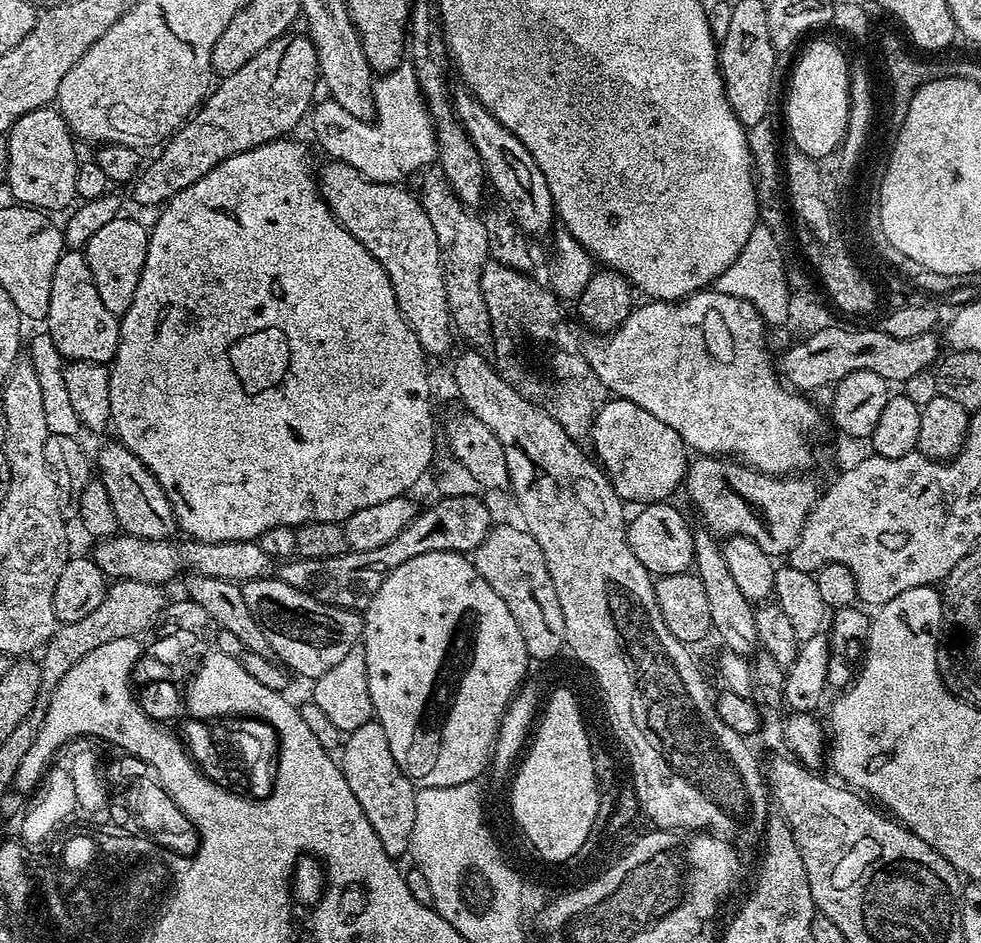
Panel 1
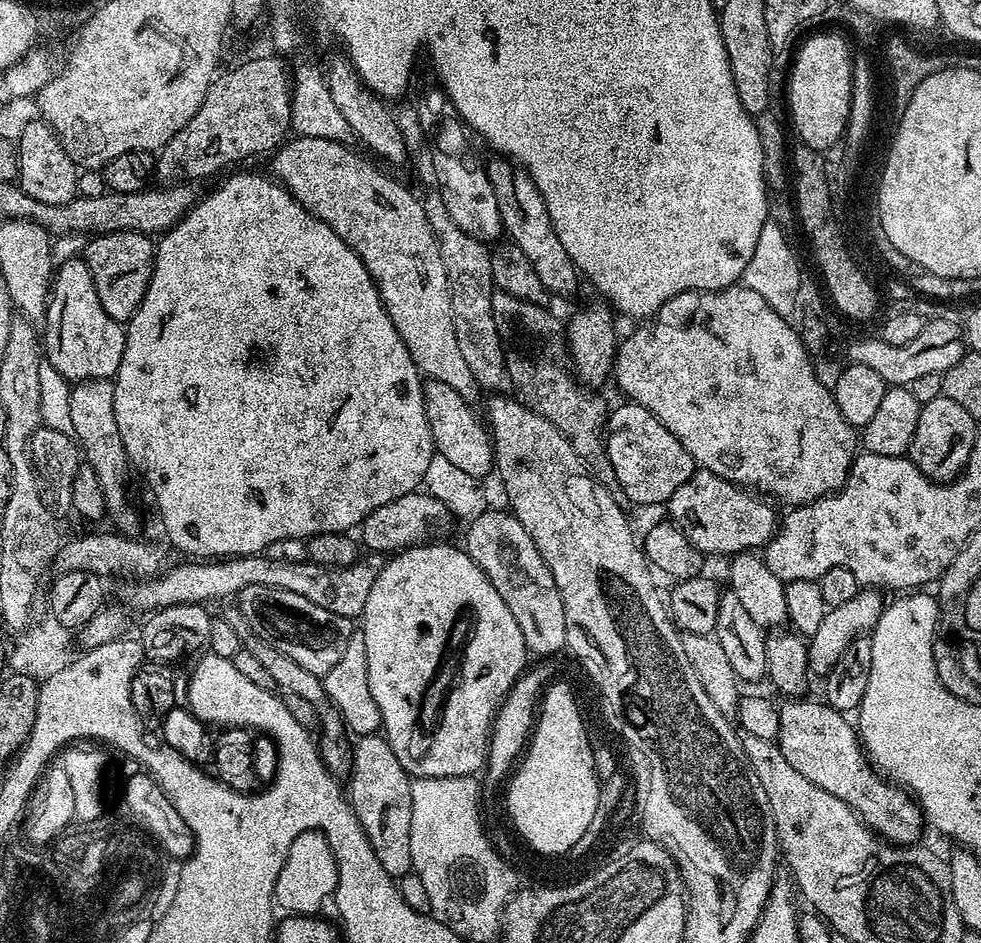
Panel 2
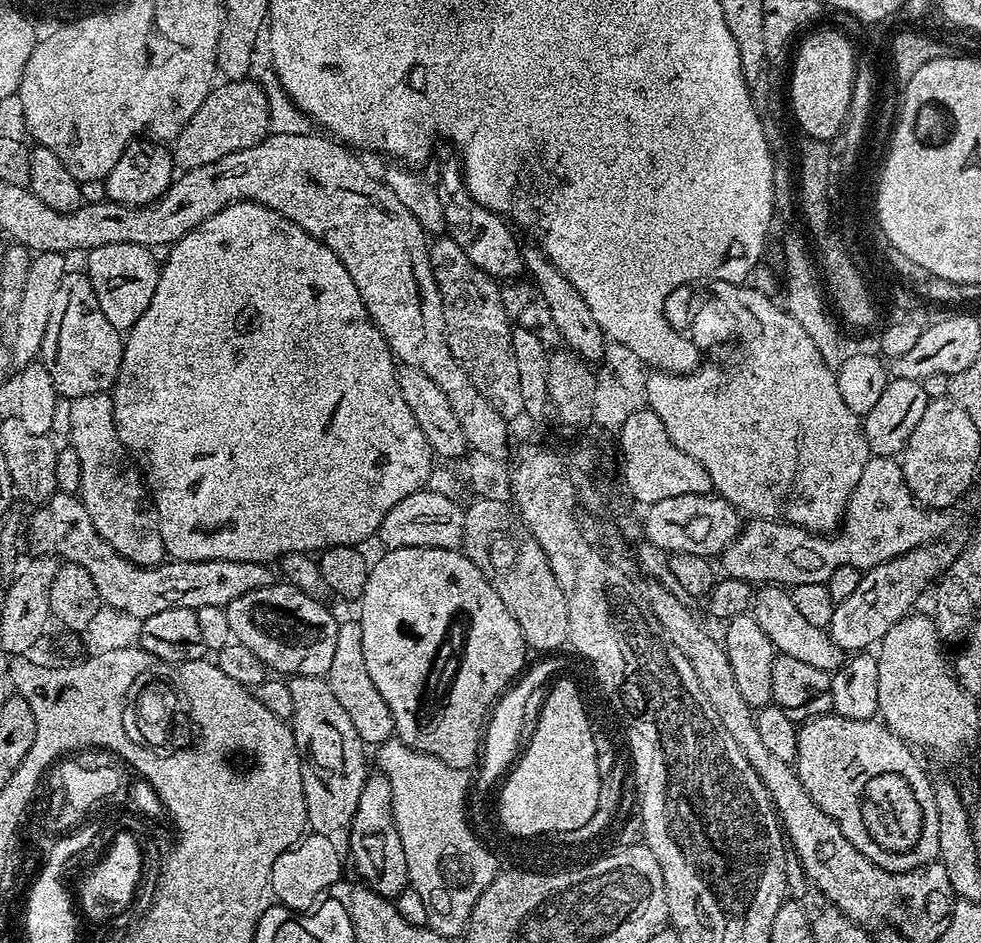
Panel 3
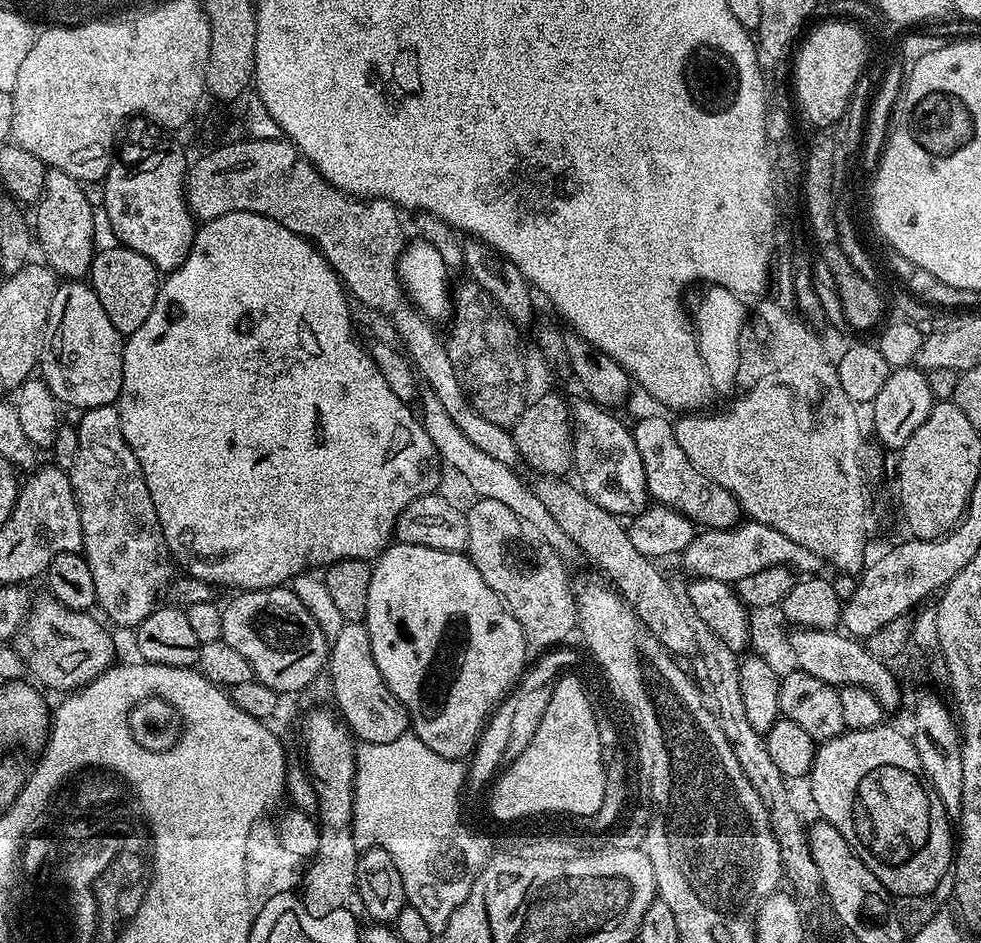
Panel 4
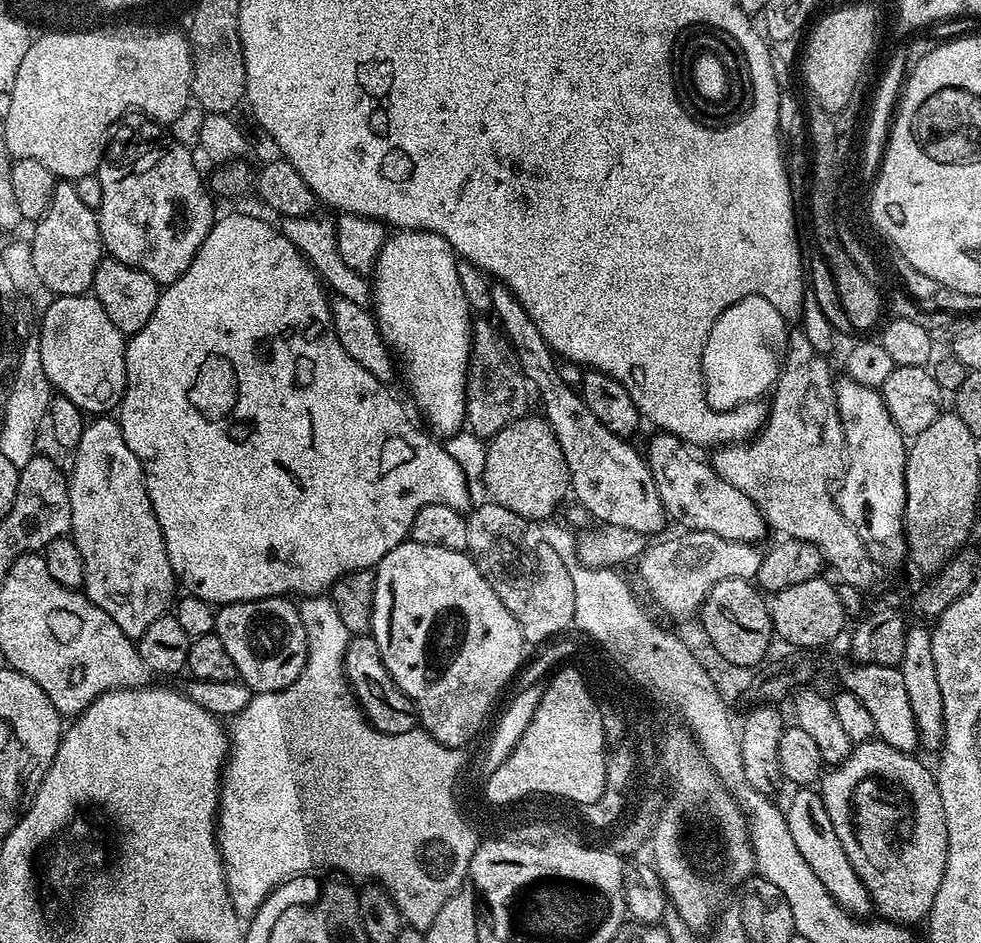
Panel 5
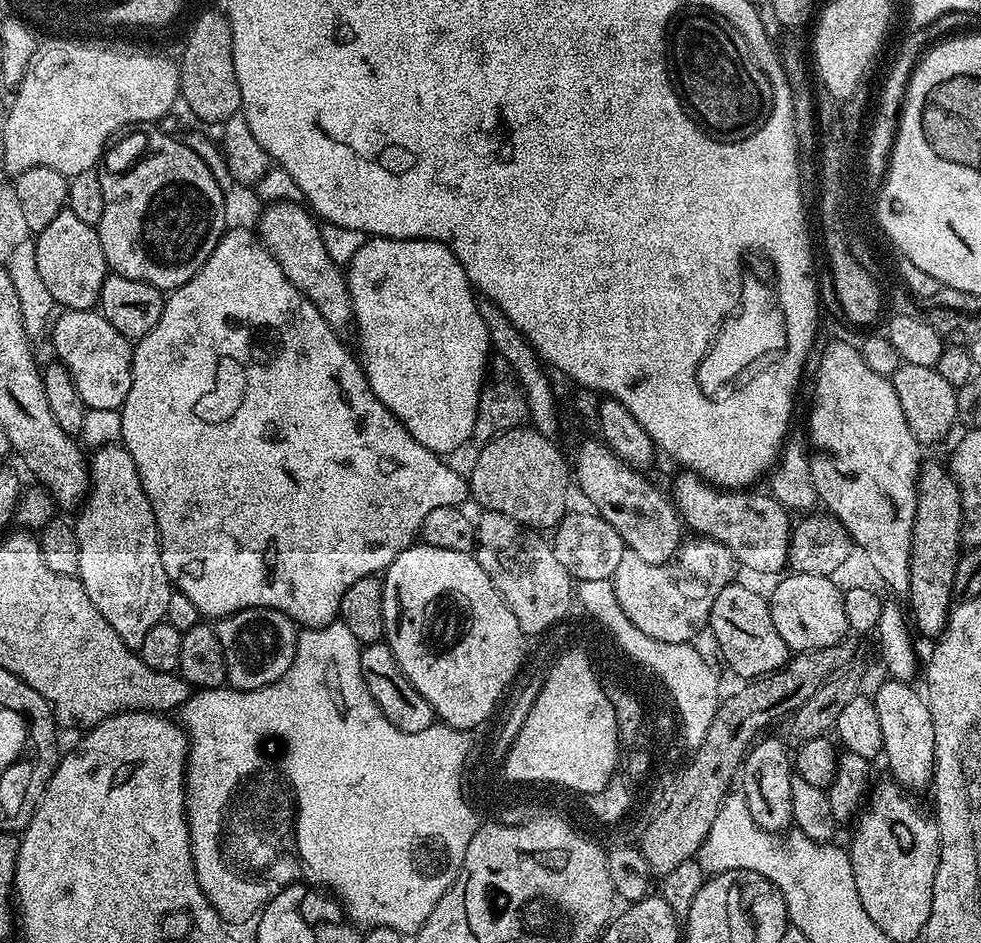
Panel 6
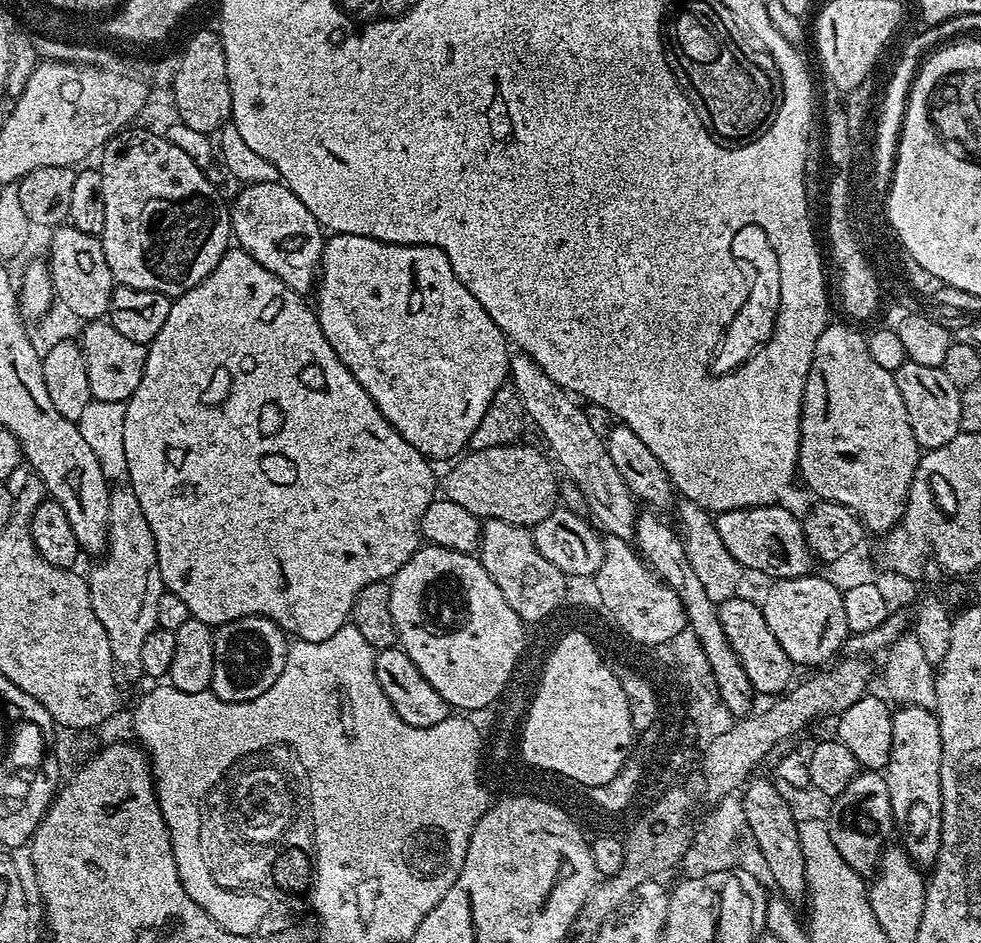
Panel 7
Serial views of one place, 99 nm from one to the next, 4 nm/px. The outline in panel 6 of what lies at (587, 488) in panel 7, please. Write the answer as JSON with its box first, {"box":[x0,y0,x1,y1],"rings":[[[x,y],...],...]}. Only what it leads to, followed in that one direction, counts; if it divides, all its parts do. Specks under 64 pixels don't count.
{"box":[478,299,560,437],"rings":[[[481,299],[478,303],[478,314],[482,314],[482,322],[486,322],[488,339],[495,355],[508,363],[509,369],[520,382],[520,388],[526,398],[531,427],[537,428],[544,436],[555,437],[556,427],[560,424],[560,416],[556,413],[556,392],[552,389],[547,374],[543,372],[545,369],[542,367],[540,357],[532,345],[520,335],[520,331],[513,326],[510,318],[506,318],[506,314],[502,314],[502,310],[492,300]]]}

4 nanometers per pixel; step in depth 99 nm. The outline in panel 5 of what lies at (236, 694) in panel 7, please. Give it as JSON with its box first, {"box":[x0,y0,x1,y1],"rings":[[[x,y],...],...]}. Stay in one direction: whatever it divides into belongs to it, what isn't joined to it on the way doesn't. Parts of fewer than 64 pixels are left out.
{"box":[215,596,306,693],"rings":[[[271,596],[217,607],[215,635],[230,653],[237,677],[253,693],[277,692],[290,686],[306,666],[306,626],[302,626],[299,607],[291,599]]]}

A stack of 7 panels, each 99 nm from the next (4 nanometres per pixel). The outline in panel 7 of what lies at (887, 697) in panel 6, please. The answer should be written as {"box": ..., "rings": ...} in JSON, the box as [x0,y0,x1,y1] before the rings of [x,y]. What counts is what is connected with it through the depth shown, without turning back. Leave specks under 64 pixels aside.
{"box":[884,705,942,870],"rings":[[[916,705],[908,707],[897,707],[892,713],[892,745],[890,746],[890,762],[884,772],[884,780],[888,783],[890,790],[890,806],[892,807],[892,818],[895,827],[898,829],[898,836],[902,841],[902,847],[908,853],[908,857],[912,859],[921,869],[928,870],[935,865],[940,847],[942,846],[942,782],[940,781],[940,771],[942,770],[942,738],[940,737],[940,724],[936,720],[936,713],[931,708],[919,708]]]}

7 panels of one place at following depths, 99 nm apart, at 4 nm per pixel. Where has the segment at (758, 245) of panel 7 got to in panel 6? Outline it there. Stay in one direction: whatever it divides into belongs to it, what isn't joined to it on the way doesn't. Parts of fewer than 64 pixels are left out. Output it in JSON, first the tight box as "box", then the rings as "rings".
{"box":[696,273,785,397],"rings":[[[745,273],[741,279],[737,311],[720,326],[712,347],[708,349],[696,371],[699,388],[706,395],[715,397],[721,393],[718,391],[738,377],[748,366],[782,352],[785,336],[785,316],[782,314],[775,289],[758,275]]]}

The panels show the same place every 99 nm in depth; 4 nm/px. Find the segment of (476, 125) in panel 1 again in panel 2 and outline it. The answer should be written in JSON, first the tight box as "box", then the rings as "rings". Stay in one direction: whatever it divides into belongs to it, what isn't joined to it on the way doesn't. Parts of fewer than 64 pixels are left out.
{"box":[486,158,582,296],"rings":[[[492,158],[488,160],[486,167],[488,177],[494,186],[494,198],[498,202],[500,217],[504,223],[507,239],[530,258],[538,278],[542,278],[542,286],[545,293],[556,296],[572,296],[576,287],[582,284],[576,266],[573,264],[570,254],[566,254],[566,246],[558,242],[558,234],[554,234],[554,226],[550,222],[550,214],[546,210],[546,202],[534,186],[527,172],[518,170],[517,165],[507,158]]]}

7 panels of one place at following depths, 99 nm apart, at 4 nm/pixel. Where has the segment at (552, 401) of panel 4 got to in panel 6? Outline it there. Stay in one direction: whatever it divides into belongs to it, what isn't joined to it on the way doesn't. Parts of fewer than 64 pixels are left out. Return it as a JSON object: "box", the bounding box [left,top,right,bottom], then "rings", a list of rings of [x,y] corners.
{"box":[467,426,570,529],"rings":[[[521,426],[494,437],[479,449],[472,464],[472,476],[467,477],[471,499],[476,499],[481,509],[506,514],[506,518],[514,518],[514,522],[526,528],[555,529],[570,508],[570,460],[560,453],[556,442],[531,426]]]}

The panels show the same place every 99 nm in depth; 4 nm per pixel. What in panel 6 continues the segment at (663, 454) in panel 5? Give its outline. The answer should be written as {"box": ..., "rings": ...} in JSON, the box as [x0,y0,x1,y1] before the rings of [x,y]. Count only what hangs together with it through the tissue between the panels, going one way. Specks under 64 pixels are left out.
{"box":[671,470,792,576],"rings":[[[687,470],[677,471],[676,481],[672,484],[671,499],[680,513],[681,521],[693,528],[695,535],[700,538],[707,538],[726,546],[730,554],[734,554],[737,565],[741,569],[749,568],[752,572],[761,572],[768,576],[771,572],[785,571],[788,562],[788,537],[792,534],[792,524],[789,509],[782,507],[767,491],[756,492],[757,490],[725,490],[716,488],[708,483],[698,474]]]}

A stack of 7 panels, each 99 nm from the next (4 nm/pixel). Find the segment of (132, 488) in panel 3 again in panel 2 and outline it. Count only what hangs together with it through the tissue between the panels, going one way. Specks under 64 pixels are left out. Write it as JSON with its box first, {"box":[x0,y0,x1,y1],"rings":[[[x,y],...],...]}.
{"box":[70,380,140,534],"rings":[[[81,380],[71,385],[70,413],[74,439],[86,461],[94,470],[98,482],[102,482],[102,494],[106,494],[107,519],[113,520],[115,531],[121,534],[139,533],[140,516],[128,505],[128,488],[124,483],[130,473],[130,461],[122,434],[118,434],[118,418],[114,418],[114,383],[106,380]]]}

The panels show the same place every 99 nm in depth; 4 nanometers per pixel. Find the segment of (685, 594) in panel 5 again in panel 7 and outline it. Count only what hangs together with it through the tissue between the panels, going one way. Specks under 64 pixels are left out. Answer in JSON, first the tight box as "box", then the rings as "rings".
{"box":[594,542,688,645],"rings":[[[612,542],[607,545],[602,566],[594,577],[604,603],[624,629],[635,636],[640,645],[663,645],[673,643],[685,631],[688,619],[678,594],[665,584],[626,542]]]}

